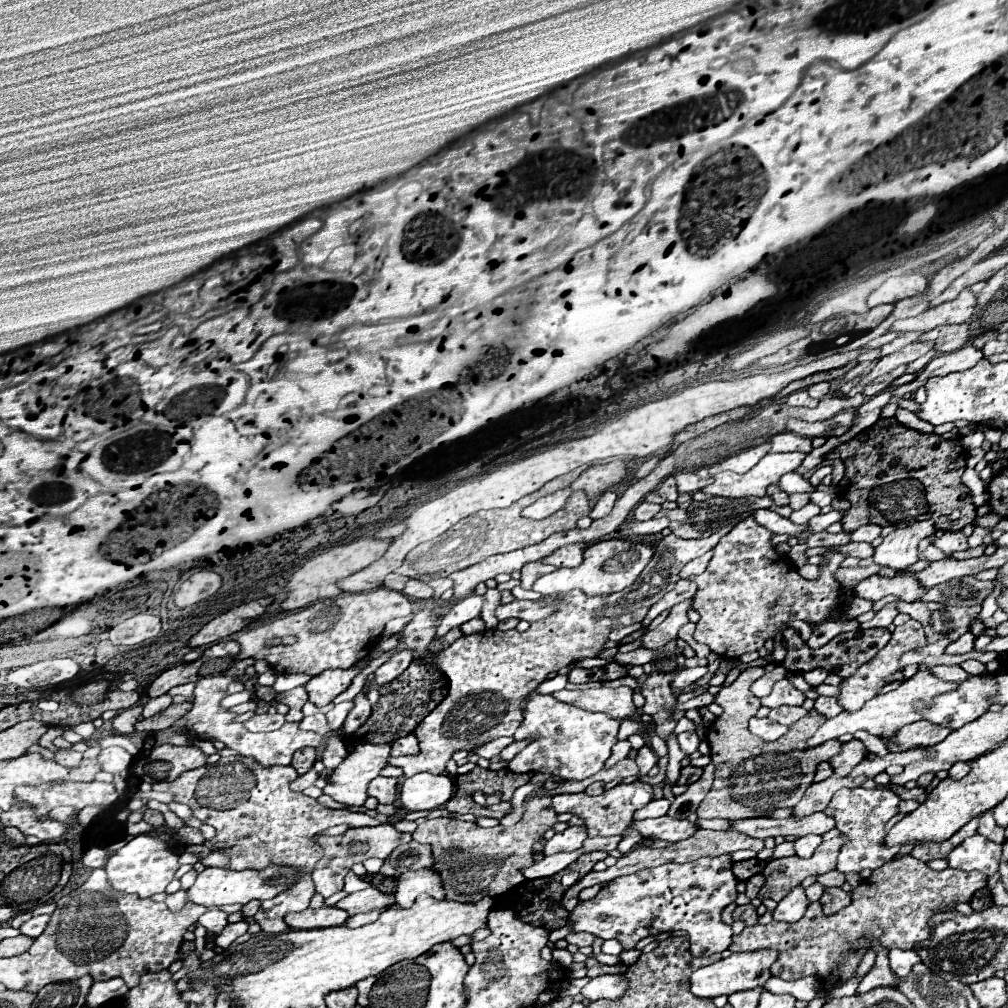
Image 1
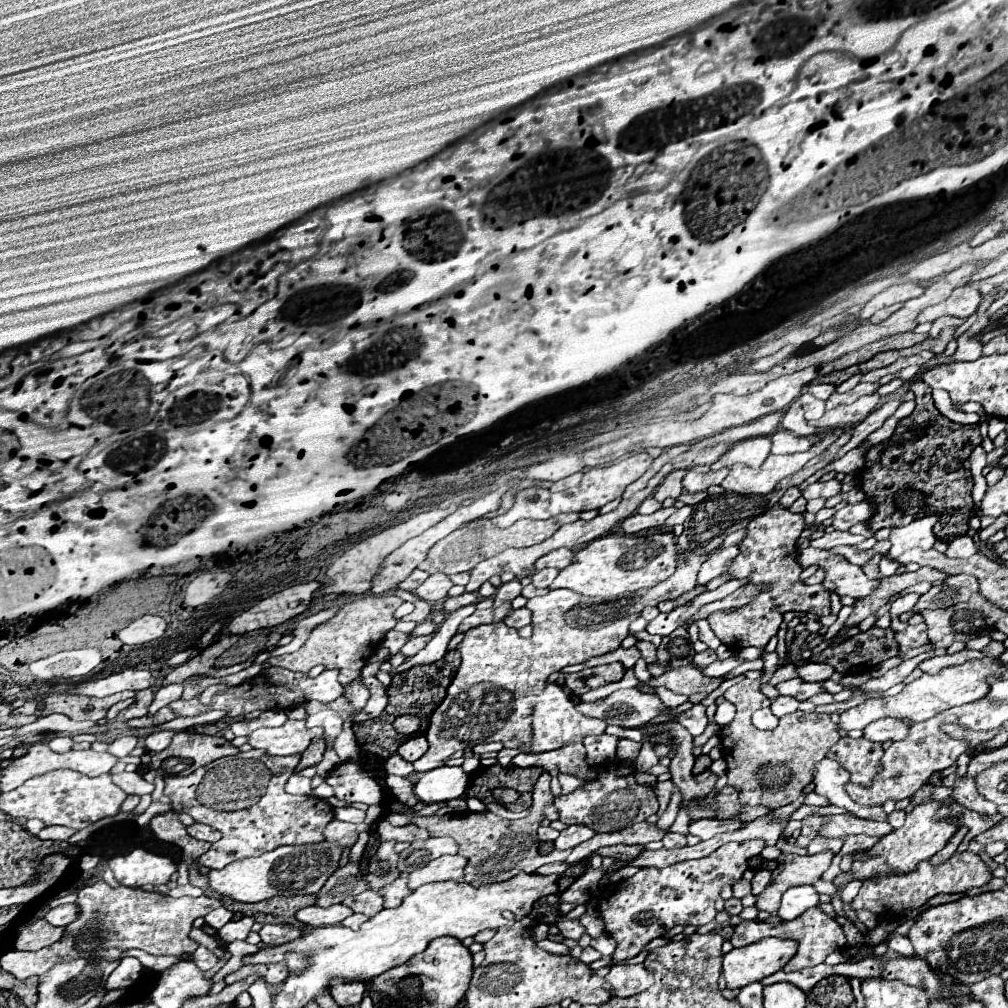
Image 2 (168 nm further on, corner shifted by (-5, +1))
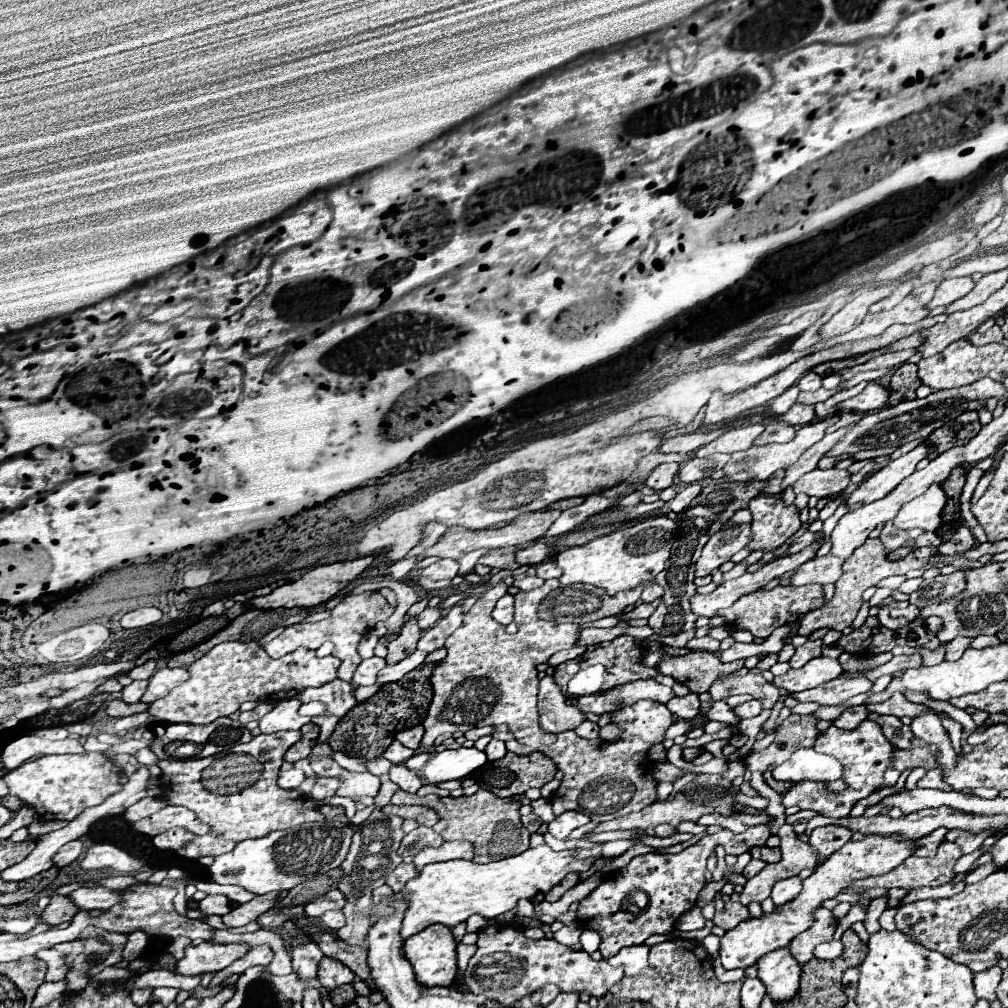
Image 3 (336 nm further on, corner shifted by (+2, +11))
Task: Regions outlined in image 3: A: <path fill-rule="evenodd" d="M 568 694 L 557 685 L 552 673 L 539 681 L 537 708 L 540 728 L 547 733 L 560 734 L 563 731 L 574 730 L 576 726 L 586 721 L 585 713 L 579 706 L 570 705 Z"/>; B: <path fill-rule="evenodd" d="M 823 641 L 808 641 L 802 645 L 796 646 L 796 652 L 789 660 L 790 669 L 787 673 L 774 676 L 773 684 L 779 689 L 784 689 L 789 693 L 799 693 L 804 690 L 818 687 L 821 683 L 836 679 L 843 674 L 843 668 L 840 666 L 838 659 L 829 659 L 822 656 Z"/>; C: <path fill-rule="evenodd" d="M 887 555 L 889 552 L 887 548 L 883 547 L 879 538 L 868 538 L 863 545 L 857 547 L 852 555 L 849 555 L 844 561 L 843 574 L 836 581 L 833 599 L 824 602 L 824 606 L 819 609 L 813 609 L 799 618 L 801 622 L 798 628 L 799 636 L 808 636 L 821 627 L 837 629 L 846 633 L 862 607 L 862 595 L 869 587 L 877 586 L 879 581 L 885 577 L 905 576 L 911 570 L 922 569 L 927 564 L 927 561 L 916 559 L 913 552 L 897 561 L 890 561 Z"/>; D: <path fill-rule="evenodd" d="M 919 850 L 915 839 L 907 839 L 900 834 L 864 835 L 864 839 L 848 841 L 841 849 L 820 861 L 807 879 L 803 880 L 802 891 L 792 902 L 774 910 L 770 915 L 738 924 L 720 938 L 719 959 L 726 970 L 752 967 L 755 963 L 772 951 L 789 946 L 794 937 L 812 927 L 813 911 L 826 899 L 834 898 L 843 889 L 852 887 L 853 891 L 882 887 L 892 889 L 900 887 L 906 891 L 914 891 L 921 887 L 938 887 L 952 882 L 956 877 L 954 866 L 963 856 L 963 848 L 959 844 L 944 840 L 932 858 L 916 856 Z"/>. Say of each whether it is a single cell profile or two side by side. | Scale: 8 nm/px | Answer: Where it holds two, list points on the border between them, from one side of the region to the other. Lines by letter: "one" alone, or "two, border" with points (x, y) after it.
A: one
B: two, border (821, 656), (812, 658), (798, 668), (791, 668)
C: one
D: two, border (914, 855), (912, 854), (887, 873), (855, 879), (850, 884), (851, 886)

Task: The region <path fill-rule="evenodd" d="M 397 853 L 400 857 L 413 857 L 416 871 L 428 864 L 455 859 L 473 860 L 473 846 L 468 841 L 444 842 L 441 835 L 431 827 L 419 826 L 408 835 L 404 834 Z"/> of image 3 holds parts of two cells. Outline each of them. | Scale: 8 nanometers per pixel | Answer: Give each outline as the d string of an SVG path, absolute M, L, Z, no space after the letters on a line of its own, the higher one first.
M419 826L408 835L404 834L397 853L400 857L414 857L424 848L440 846L444 842L441 835L431 827Z
M452 841L422 849L413 857L412 864L416 871L421 870L428 864L452 861L455 859L473 860L473 846L468 841Z

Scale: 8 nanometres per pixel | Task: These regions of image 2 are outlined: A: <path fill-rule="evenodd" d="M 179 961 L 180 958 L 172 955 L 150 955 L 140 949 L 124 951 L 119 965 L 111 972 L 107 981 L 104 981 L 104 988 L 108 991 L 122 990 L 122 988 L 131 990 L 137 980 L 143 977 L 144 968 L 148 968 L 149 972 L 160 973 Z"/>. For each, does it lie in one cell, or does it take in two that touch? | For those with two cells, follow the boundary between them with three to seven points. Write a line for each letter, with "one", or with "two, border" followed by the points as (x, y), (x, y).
A: two, border (122, 958), (133, 955), (144, 967)

